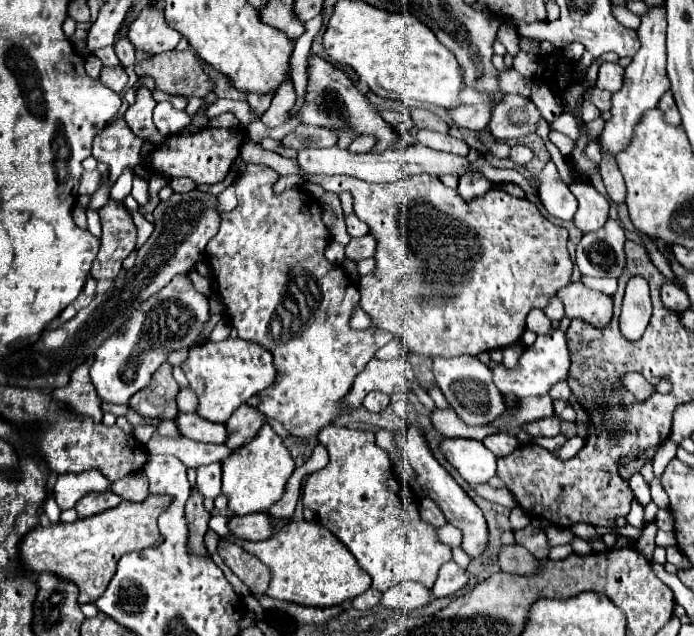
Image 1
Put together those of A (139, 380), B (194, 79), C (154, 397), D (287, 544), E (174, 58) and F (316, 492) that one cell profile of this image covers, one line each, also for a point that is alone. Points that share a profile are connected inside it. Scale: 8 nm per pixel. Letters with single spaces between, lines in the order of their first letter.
A
B E
C
D
F

